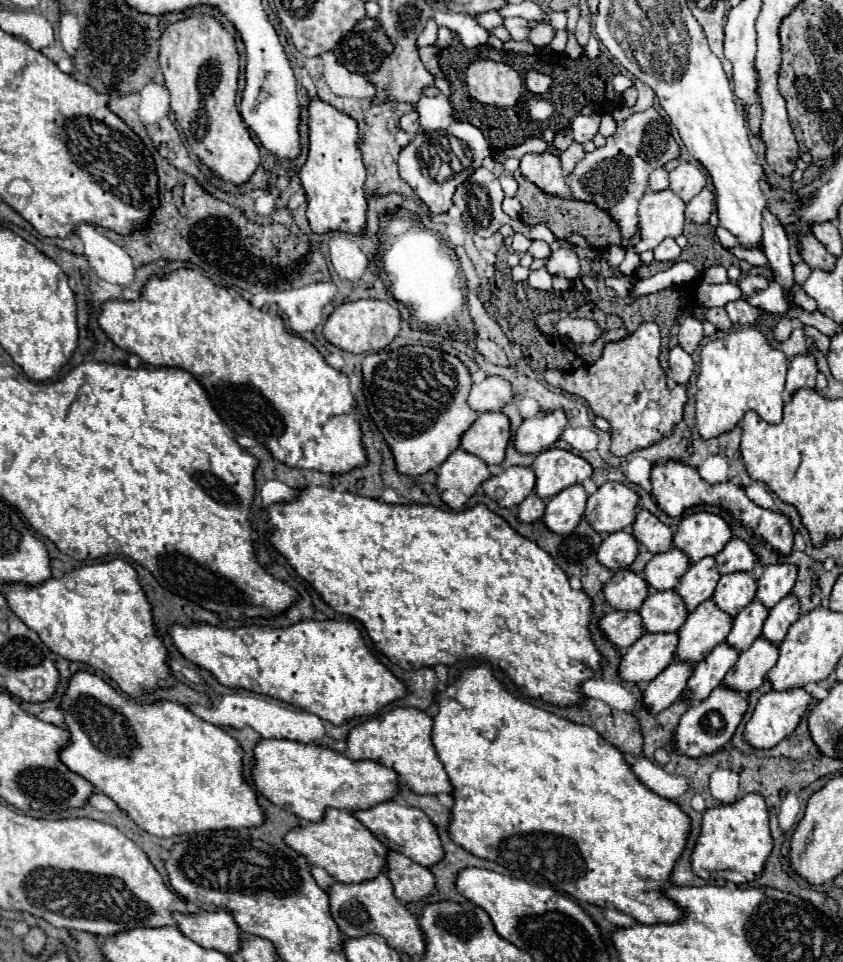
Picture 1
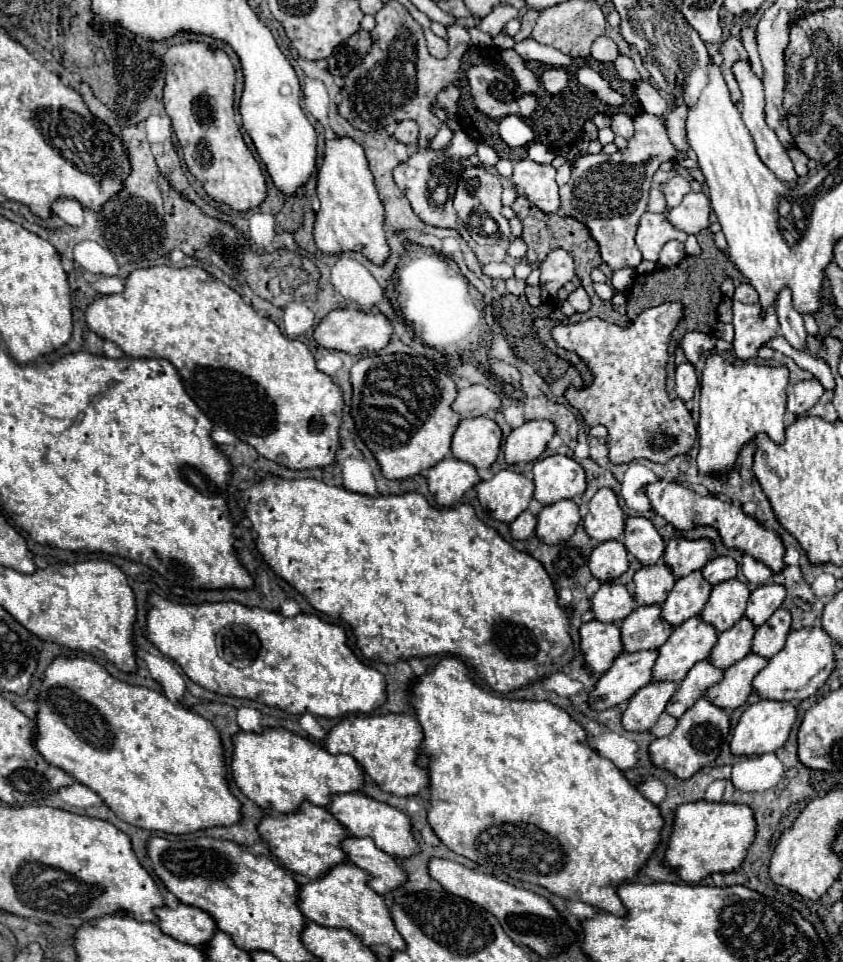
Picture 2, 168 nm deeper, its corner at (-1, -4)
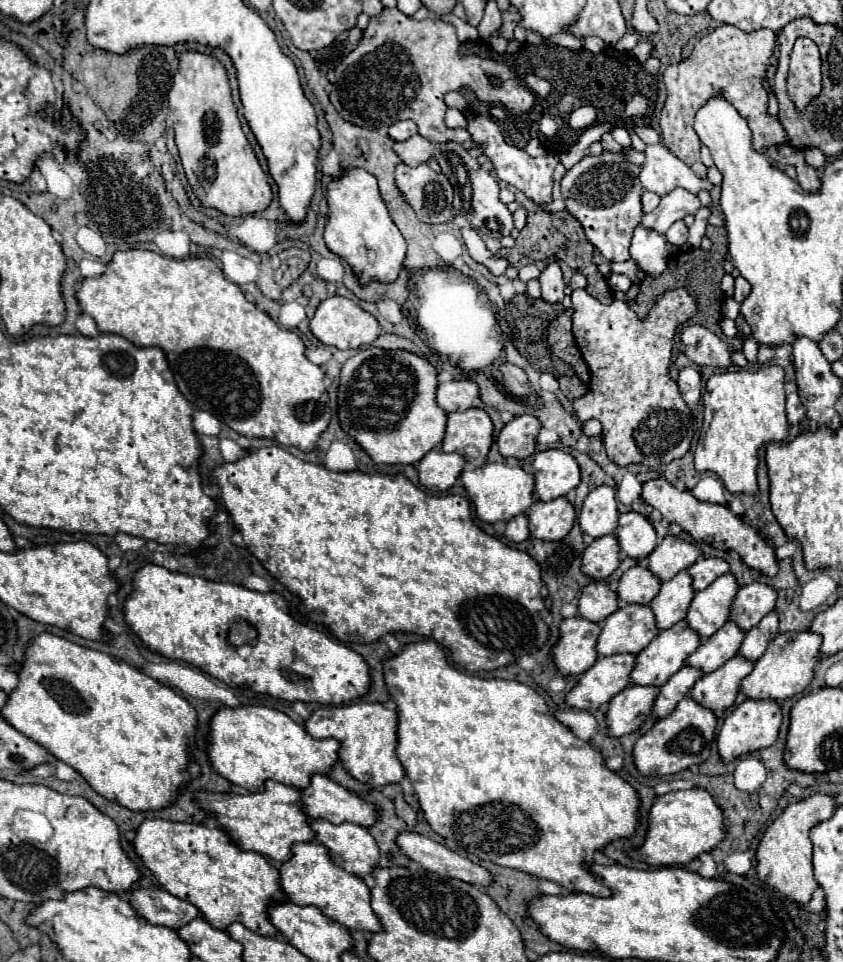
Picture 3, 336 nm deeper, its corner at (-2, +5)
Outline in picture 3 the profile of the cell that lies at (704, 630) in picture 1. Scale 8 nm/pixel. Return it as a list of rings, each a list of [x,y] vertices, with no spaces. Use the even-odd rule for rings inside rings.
[[[679,621],[673,627],[659,631],[659,635],[637,655],[631,681],[635,685],[661,687],[685,665],[687,657],[697,651],[699,645],[701,639],[687,627],[687,621]]]

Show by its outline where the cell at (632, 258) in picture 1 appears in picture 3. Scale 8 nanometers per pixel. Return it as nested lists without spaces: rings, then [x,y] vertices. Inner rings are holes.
[[[603,151],[599,157],[583,157],[573,165],[561,179],[561,195],[565,199],[567,211],[575,215],[587,239],[609,259],[609,261],[629,261],[631,253],[631,235],[641,223],[641,183],[639,183],[641,165],[635,165],[623,157],[623,153]]]

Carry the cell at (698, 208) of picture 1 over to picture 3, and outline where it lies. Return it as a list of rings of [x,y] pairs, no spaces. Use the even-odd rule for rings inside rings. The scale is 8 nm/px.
[[[675,189],[667,195],[663,195],[657,209],[643,215],[641,225],[649,227],[649,229],[655,229],[659,233],[665,233],[675,221],[683,219],[685,215],[695,215],[699,209],[701,209],[701,201],[695,193]]]

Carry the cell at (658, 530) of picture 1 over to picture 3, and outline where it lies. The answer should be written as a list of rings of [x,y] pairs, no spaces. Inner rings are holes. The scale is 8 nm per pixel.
[[[635,511],[619,515],[619,527],[615,535],[619,539],[621,551],[633,559],[649,557],[657,545],[657,533],[653,525],[645,515]]]

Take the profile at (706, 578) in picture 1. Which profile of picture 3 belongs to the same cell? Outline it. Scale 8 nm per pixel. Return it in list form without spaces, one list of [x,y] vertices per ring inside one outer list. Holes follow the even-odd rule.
[[[681,571],[673,579],[663,581],[659,595],[649,603],[649,607],[655,613],[657,627],[669,629],[675,623],[683,621],[693,597],[695,597],[695,589],[689,571]]]

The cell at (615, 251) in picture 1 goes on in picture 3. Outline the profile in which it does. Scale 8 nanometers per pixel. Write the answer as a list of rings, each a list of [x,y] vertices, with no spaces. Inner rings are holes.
[[[611,273],[607,277],[607,283],[611,291],[627,291],[631,287],[631,279],[627,275],[617,275],[617,273]]]

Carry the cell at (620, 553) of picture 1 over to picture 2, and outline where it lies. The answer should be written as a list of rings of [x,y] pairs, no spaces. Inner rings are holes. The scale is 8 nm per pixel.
[[[620,540],[598,544],[590,554],[590,572],[600,582],[610,582],[628,570],[628,552]]]

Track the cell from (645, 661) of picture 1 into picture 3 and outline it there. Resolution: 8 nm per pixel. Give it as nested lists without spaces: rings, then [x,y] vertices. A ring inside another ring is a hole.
[[[637,655],[599,657],[597,663],[579,679],[577,687],[567,695],[567,705],[585,711],[599,709],[631,683],[631,671],[635,665]]]

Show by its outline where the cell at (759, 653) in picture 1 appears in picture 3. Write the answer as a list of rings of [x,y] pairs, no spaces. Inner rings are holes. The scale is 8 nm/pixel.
[[[735,655],[717,671],[703,675],[691,689],[691,697],[707,709],[723,711],[731,707],[737,699],[743,677],[747,677],[755,667],[755,661]]]

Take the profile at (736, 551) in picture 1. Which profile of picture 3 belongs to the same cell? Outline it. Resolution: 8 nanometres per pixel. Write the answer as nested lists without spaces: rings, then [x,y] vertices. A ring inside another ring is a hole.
[[[701,557],[689,567],[689,573],[693,577],[695,591],[701,591],[709,587],[717,577],[729,573],[729,563],[721,557]]]

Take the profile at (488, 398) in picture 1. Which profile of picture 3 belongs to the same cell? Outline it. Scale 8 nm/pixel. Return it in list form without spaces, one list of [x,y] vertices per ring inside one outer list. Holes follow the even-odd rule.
[[[471,379],[447,381],[437,389],[437,403],[443,411],[465,411],[471,409],[479,399],[479,385]]]

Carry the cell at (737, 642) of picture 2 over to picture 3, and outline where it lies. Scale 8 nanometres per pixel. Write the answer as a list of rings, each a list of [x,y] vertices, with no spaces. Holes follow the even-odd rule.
[[[727,621],[715,635],[707,637],[693,655],[689,655],[687,665],[699,667],[703,673],[711,673],[739,653],[743,639],[745,631],[739,631],[737,623]]]

